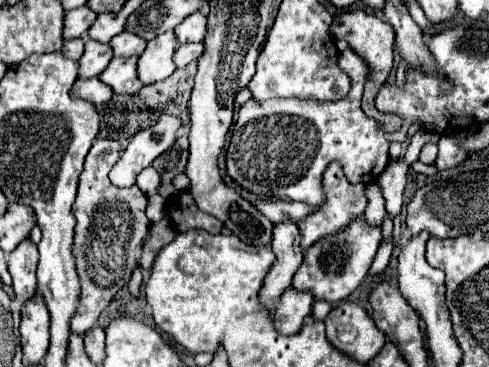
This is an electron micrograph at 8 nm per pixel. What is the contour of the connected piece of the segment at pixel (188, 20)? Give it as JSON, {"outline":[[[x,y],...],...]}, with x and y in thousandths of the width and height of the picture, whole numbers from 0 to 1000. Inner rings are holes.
{"outline":[[[393,33],[364,65],[364,76],[356,76],[356,93],[368,120],[413,114],[413,98],[421,98],[421,44],[413,33]]]}

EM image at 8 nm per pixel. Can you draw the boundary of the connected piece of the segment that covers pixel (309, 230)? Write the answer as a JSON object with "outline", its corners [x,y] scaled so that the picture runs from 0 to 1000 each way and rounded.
{"outline":[[[675,447],[675,458],[667,463],[663,512],[667,512],[667,550],[658,556],[658,567],[650,567],[650,578],[642,578],[642,589],[630,589],[626,599],[618,599],[618,610],[609,610],[609,627],[613,627],[613,643],[618,643],[613,670],[622,681],[634,676],[654,649],[667,649],[675,638],[703,627],[724,594],[744,589],[744,572],[748,572],[748,556],[753,556],[748,529],[744,529],[748,507],[744,501],[716,501],[691,447]]]}

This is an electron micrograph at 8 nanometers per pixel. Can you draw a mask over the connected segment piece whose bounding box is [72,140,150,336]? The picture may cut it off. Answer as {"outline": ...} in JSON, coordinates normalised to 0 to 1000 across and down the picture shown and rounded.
{"outline":[[[196,381],[184,403],[172,469],[160,501],[160,534],[151,550],[155,589],[155,643],[151,643],[151,698],[160,719],[160,752],[168,763],[168,807],[160,850],[147,872],[147,905],[172,916],[196,888],[204,850],[221,834],[233,801],[262,774],[278,719],[278,687],[307,627],[307,605],[294,583],[299,534],[270,512],[237,512],[221,469],[245,436],[245,392],[237,381]]]}

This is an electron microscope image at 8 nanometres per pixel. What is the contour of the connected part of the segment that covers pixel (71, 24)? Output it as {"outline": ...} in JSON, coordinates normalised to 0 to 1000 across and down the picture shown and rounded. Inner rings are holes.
{"outline":[[[180,16],[135,33],[131,38],[131,109],[176,104],[176,87],[192,54],[196,54],[196,38]]]}

